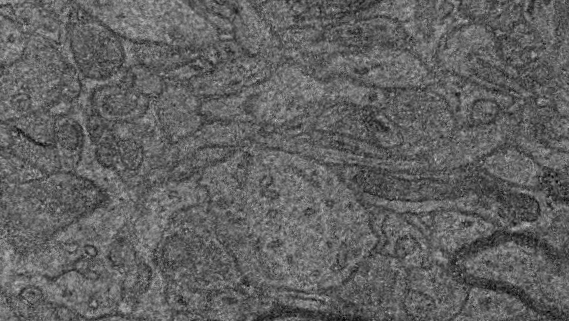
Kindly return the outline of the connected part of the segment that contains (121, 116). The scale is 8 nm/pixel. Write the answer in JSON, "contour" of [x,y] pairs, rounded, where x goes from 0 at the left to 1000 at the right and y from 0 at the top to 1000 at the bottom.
{"contour":[[[188,268],[169,280],[162,299],[167,355],[186,386],[230,377],[251,358],[264,302],[213,268]]]}

